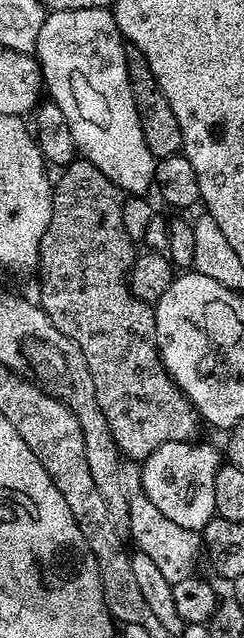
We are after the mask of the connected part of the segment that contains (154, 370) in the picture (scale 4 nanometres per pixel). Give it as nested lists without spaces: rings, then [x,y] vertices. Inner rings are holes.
[[[83,159],[69,161],[67,165],[63,166],[61,173],[64,174],[61,175],[60,182],[59,179],[55,182],[52,194],[53,214],[50,217],[50,225],[46,229],[40,245],[38,264],[40,298],[38,298],[38,304],[45,315],[52,320],[54,327],[58,327],[58,331],[62,331],[62,335],[69,337],[82,351],[82,355],[86,359],[86,367],[90,367],[90,375],[94,379],[98,407],[102,407],[102,415],[106,415],[106,423],[110,423],[110,435],[114,435],[114,443],[120,448],[121,454],[125,458],[133,457],[136,463],[140,463],[162,443],[170,443],[171,441],[195,442],[197,440],[196,432],[199,431],[200,425],[202,426],[202,418],[193,405],[188,402],[188,396],[173,383],[172,376],[165,371],[164,364],[160,361],[160,349],[156,345],[155,308],[138,300],[132,294],[131,287],[128,286],[128,271],[131,269],[134,260],[134,252],[132,253],[134,243],[130,239],[130,235],[126,235],[126,227],[122,227],[124,197],[120,188],[114,183],[110,183],[110,179],[106,179],[106,175],[102,175],[102,171],[98,171],[98,167],[94,167],[89,161]]]

